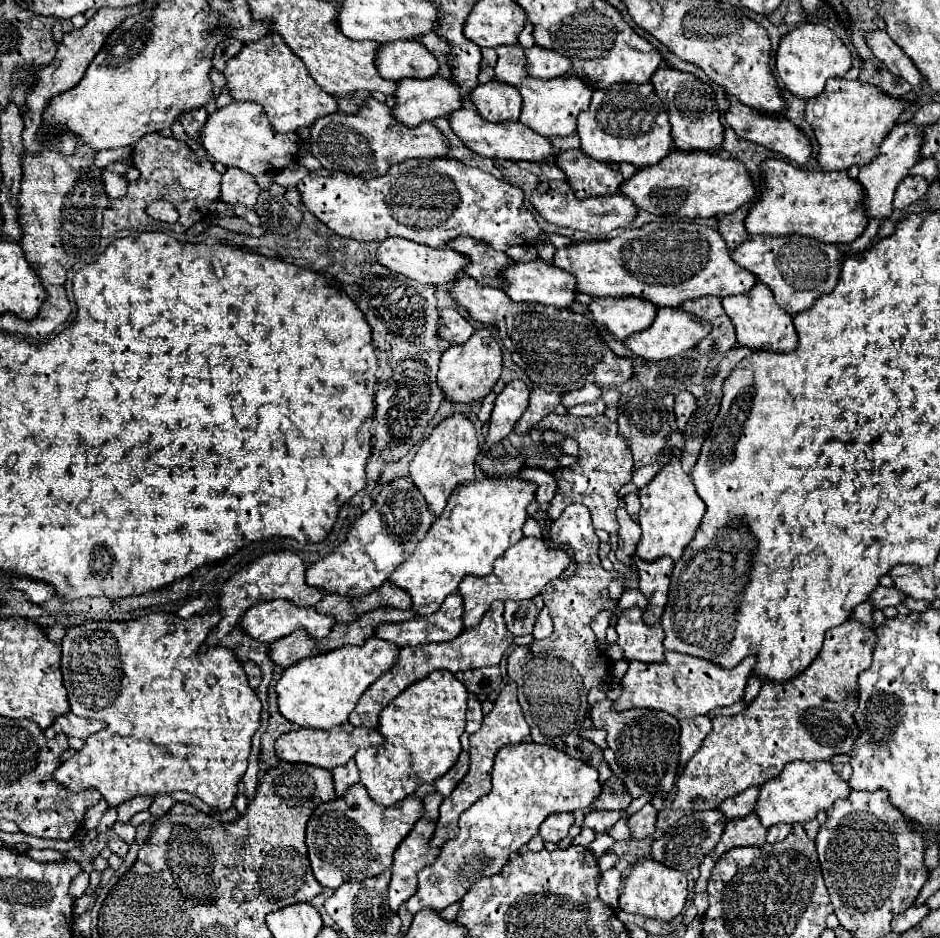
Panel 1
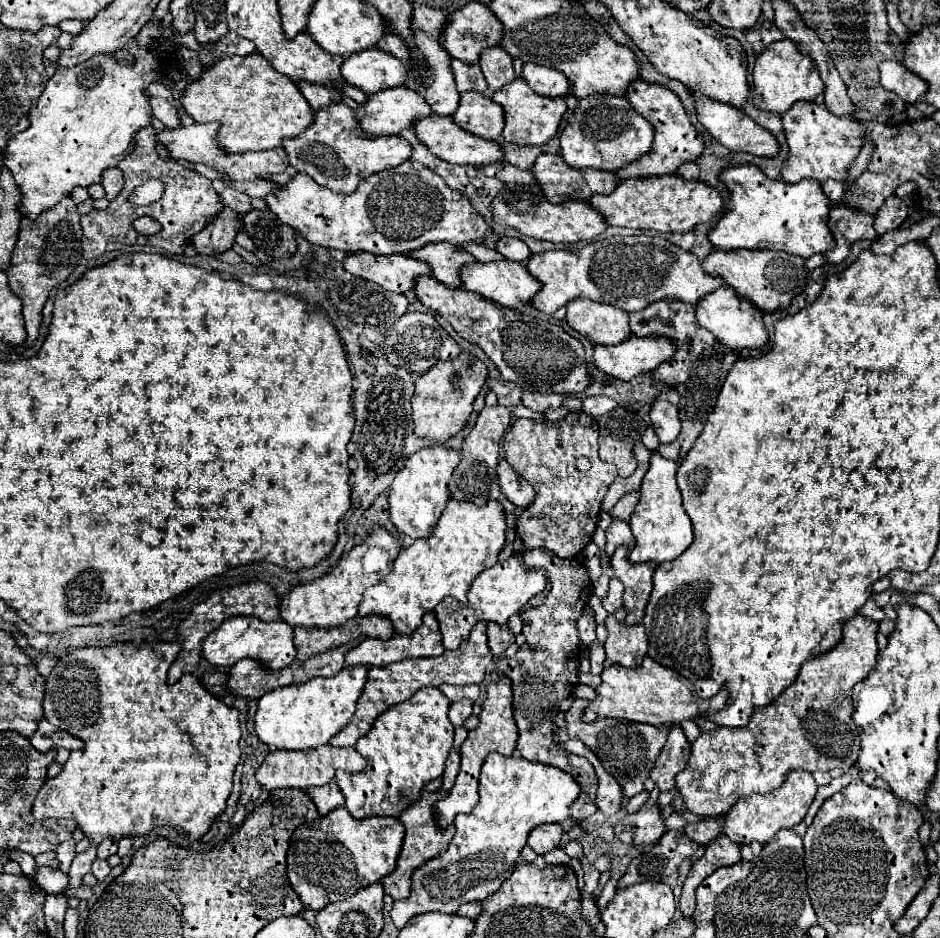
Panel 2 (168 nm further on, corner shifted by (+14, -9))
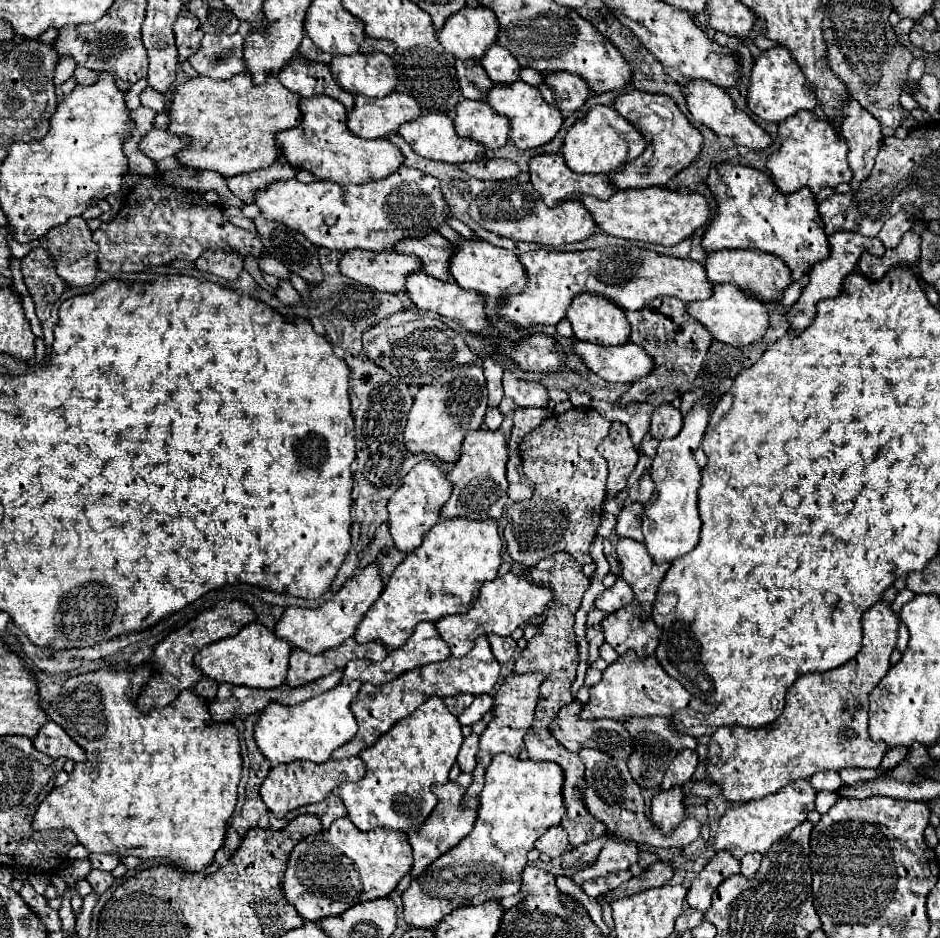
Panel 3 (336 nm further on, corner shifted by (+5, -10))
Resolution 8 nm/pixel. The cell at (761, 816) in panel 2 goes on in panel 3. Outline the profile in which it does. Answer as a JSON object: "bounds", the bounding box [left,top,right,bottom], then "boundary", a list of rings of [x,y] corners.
{"bounds":[715,779,817,859],"boundary":[[[799,779],[773,795],[765,795],[763,799],[755,799],[751,803],[741,803],[725,811],[719,821],[717,835],[715,835],[715,849],[727,849],[739,859],[747,853],[767,853],[773,843],[781,837],[787,837],[799,823],[807,819],[807,815],[815,809],[815,795],[817,791],[809,783],[809,779]]]}

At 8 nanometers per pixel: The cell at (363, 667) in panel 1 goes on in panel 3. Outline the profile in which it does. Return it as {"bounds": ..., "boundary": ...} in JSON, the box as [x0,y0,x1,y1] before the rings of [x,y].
{"bounds":[255,681,363,765],"boundary":[[[359,681],[339,683],[331,691],[315,699],[307,699],[307,703],[299,703],[295,707],[287,707],[281,703],[269,703],[261,711],[261,717],[255,727],[257,747],[271,761],[271,765],[289,763],[295,759],[325,763],[337,747],[351,741],[353,735],[357,733],[357,721],[349,705],[359,695],[361,685],[363,683]]]}

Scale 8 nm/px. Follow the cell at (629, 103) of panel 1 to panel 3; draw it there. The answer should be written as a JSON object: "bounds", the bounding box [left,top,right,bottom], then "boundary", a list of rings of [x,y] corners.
{"bounds":[563,105,645,173],"boundary":[[[593,105],[565,135],[563,157],[575,173],[611,173],[617,167],[637,159],[645,151],[645,137],[627,119],[623,119],[613,105]]]}

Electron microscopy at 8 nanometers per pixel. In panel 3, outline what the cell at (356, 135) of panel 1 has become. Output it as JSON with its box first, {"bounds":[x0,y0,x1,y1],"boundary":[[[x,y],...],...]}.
{"bounds":[277,95,405,187],"boundary":[[[327,95],[307,97],[301,99],[299,107],[303,113],[303,121],[295,129],[287,129],[277,137],[281,153],[285,153],[291,167],[307,169],[319,179],[347,187],[383,179],[397,171],[397,167],[403,163],[405,157],[401,149],[391,141],[387,139],[369,141],[353,135],[347,129],[347,107],[337,99],[331,99]]]}

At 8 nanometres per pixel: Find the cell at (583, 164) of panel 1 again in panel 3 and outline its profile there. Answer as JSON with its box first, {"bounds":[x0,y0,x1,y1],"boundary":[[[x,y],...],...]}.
{"bounds":[529,153,615,207],"boundary":[[[559,153],[535,155],[529,161],[529,175],[531,175],[533,187],[541,193],[547,207],[555,207],[567,199],[583,199],[587,195],[593,195],[597,199],[607,199],[615,193],[615,185],[611,185],[607,175],[579,175],[565,165],[565,159]]]}

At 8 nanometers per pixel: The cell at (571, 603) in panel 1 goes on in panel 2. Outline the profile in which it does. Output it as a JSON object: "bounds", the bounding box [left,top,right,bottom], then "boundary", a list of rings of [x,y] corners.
{"bounds":[492,548,598,824],"boundary":[[[536,548],[524,552],[524,562],[534,564],[536,568],[544,568],[546,578],[550,580],[550,592],[546,600],[534,608],[520,614],[522,618],[522,634],[526,636],[524,646],[512,656],[512,658],[500,658],[494,664],[492,676],[506,674],[512,680],[514,688],[514,720],[518,724],[520,736],[516,750],[526,760],[542,762],[556,766],[560,770],[566,770],[574,776],[574,780],[580,784],[582,794],[574,800],[574,806],[570,806],[570,822],[582,824],[586,818],[590,818],[598,808],[594,804],[596,800],[596,774],[594,768],[586,758],[578,758],[568,754],[564,748],[554,744],[552,740],[552,718],[556,706],[572,696],[574,686],[578,686],[578,656],[580,656],[580,638],[576,630],[576,620],[582,616],[584,606],[588,604],[592,582],[588,578],[588,570],[578,560],[562,560],[556,554]]]}

